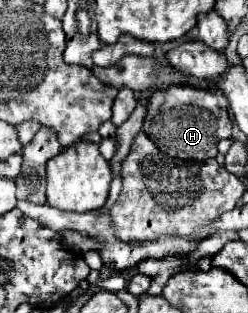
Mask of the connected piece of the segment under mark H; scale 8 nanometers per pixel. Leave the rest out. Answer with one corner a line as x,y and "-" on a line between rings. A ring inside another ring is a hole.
175,85
169,89
157,89
151,93
147,103
147,115
143,121
143,131
155,145
183,161
205,161
217,155
217,143
231,137
231,119
227,111
227,99
219,91
191,89
187,85

